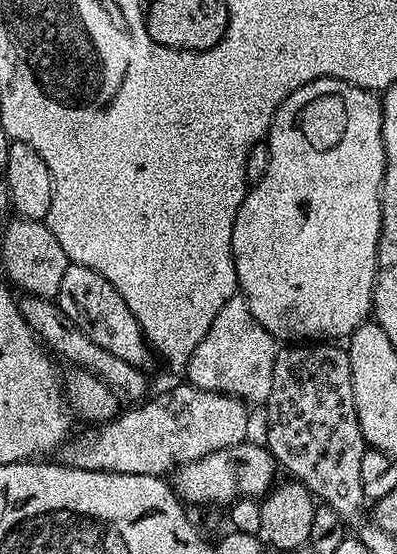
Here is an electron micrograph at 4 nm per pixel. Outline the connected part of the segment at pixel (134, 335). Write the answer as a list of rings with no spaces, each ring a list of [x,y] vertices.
[[[70,263],[67,271],[63,271],[63,283],[59,283],[55,300],[87,336],[103,347],[103,351],[111,351],[111,355],[123,359],[123,363],[131,363],[131,367],[142,371],[149,371],[152,367],[155,353],[145,339],[145,332],[139,327],[123,295],[119,295],[119,291],[115,291],[99,271]]]

